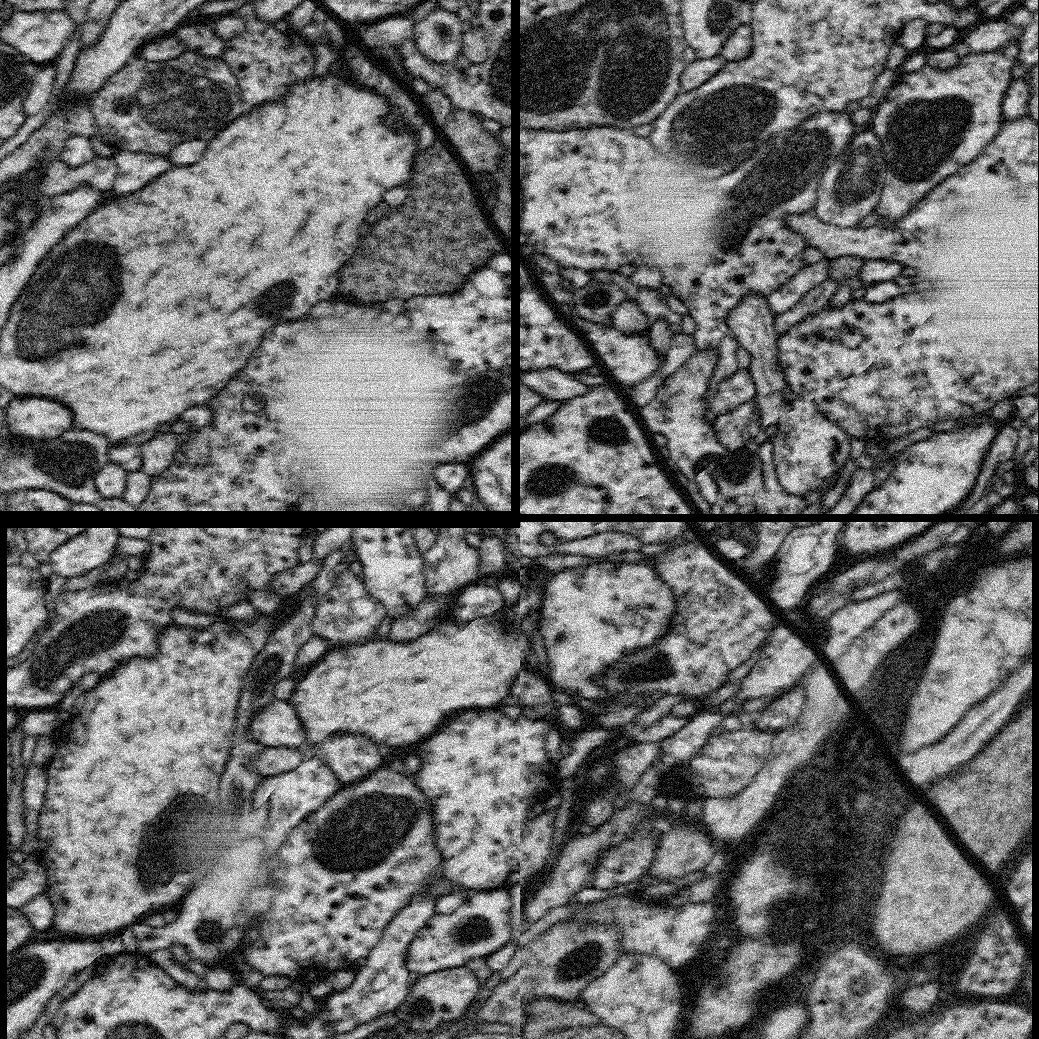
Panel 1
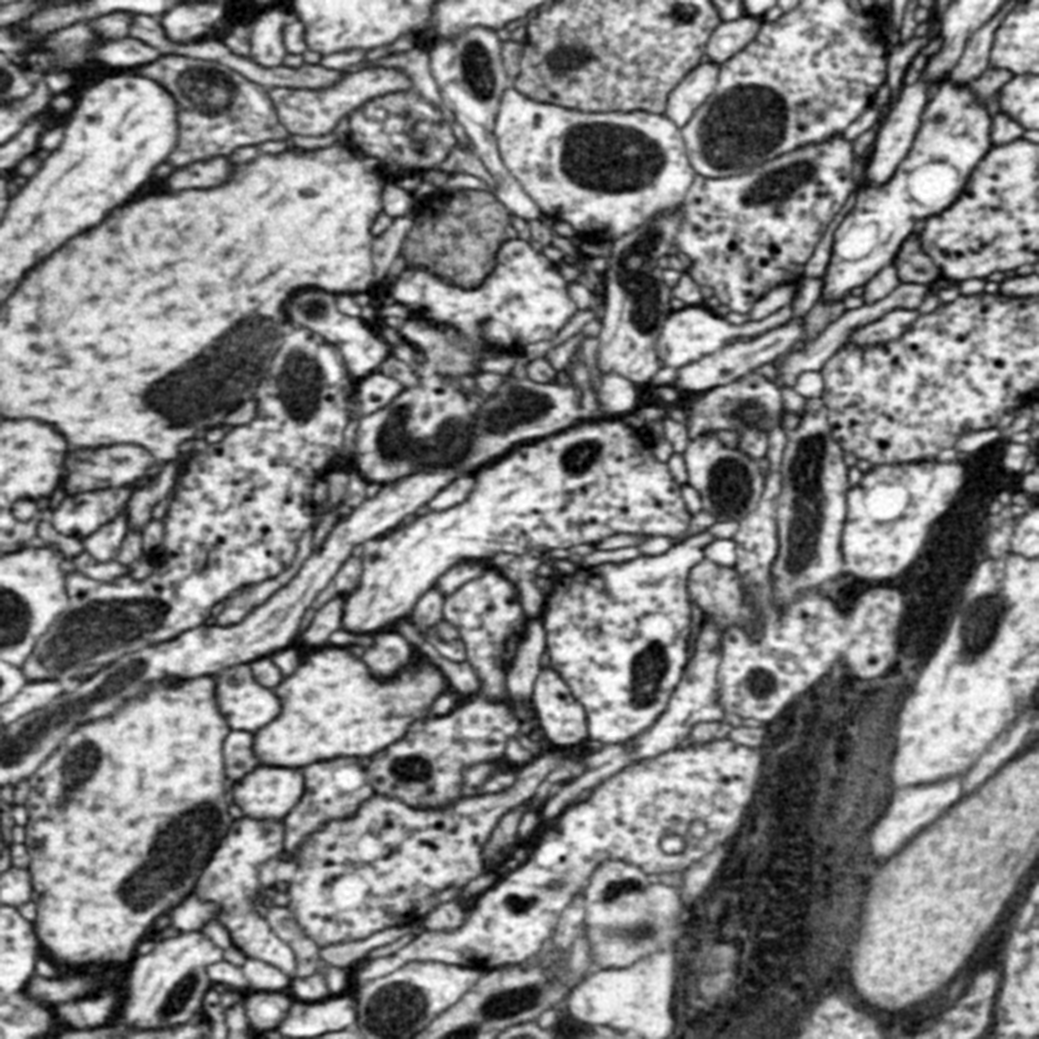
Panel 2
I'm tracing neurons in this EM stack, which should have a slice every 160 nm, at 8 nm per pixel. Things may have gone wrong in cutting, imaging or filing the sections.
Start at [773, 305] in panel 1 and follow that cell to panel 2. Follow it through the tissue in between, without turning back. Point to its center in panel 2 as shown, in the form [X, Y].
[692, 333]

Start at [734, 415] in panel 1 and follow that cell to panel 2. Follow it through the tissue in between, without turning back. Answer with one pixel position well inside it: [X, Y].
[715, 412]

